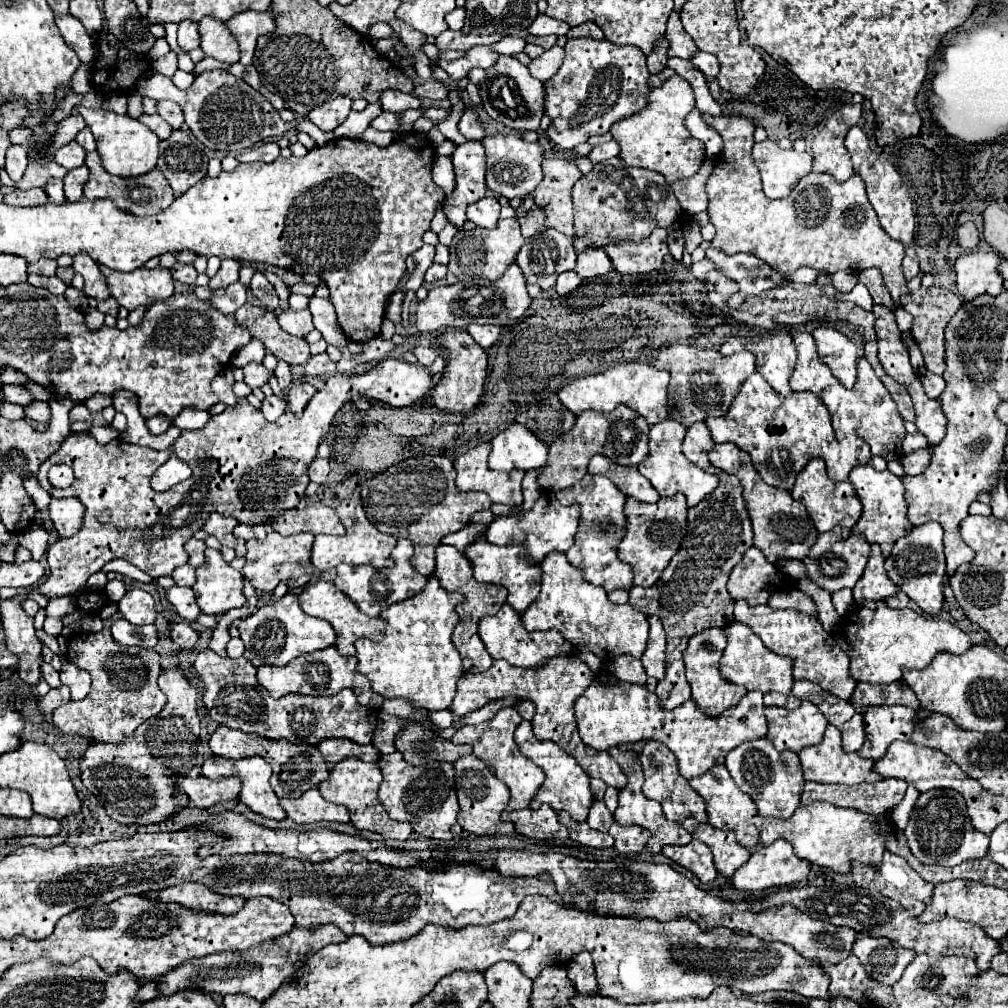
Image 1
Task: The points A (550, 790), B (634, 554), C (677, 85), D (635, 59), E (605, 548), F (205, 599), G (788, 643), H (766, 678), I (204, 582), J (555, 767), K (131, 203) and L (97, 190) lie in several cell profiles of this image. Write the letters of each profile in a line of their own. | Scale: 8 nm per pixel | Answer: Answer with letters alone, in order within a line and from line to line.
A J
B
C
D
E
F I
G
H
K L

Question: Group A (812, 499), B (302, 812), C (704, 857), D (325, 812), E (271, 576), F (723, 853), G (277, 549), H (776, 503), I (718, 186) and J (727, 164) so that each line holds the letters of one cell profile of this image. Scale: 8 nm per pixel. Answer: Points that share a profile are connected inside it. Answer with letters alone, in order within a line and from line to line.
A
B D
C
E G
F
H
I J

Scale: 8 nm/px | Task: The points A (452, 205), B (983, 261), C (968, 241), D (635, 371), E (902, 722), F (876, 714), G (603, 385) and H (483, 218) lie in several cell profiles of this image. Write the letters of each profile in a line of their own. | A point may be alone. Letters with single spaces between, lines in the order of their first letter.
A
B
C
D G
E F
H

